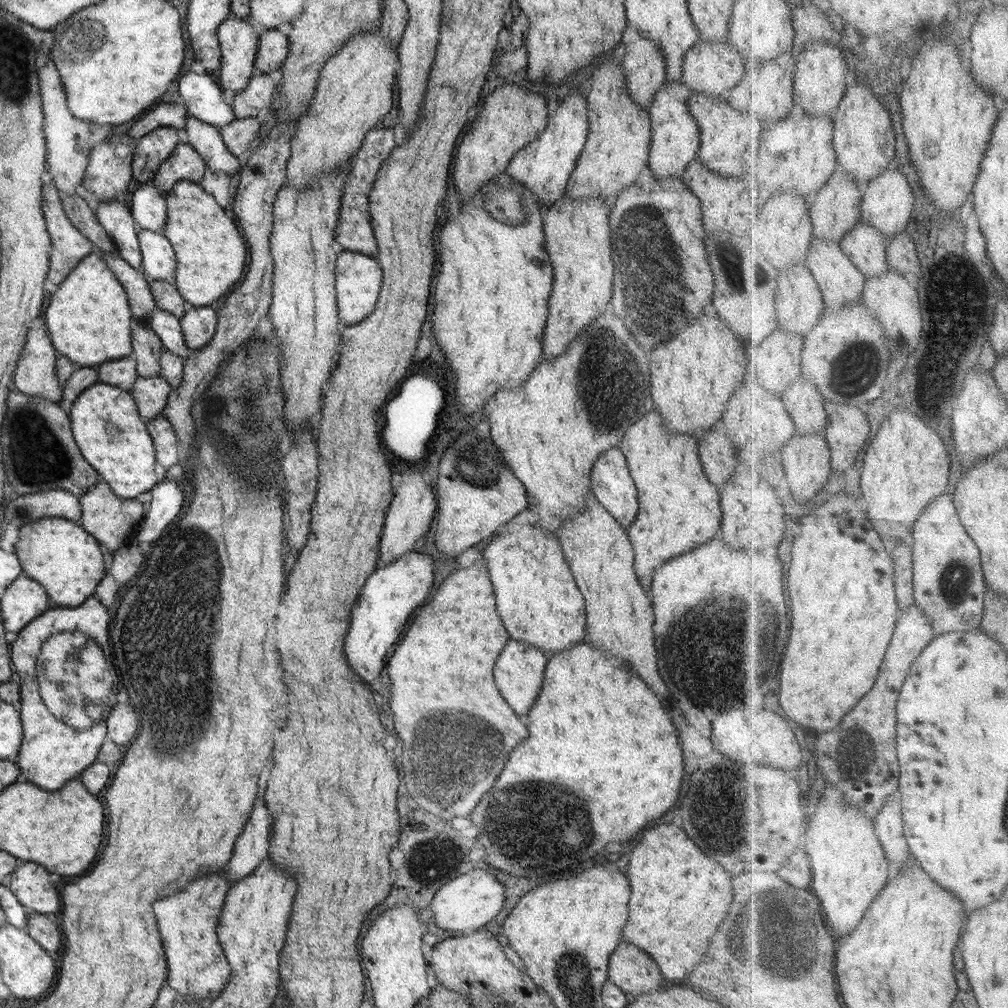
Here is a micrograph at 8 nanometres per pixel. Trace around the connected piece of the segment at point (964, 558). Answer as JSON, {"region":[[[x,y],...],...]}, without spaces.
{"region":[[[955,495],[937,498],[915,526],[916,602],[931,620],[936,634],[970,632],[983,626],[986,592],[990,589],[983,567],[982,549],[960,517]]]}

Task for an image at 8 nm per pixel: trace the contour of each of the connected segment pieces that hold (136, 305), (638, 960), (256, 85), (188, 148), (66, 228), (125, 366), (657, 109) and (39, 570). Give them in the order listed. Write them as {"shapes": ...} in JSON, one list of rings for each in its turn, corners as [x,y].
{"shapes":[[[[102,250],[98,252],[124,287],[134,322],[148,323],[157,304],[142,269],[134,268],[119,254],[110,254]]],[[[622,940],[608,960],[608,976],[622,992],[635,998],[660,991],[670,984],[646,952],[640,952],[638,947]]],[[[255,72],[248,86],[236,93],[230,108],[236,119],[256,117],[261,110],[273,104],[276,92],[276,84],[269,74]]],[[[178,143],[172,154],[158,167],[152,183],[165,197],[179,180],[200,183],[207,166],[198,151],[188,143]]],[[[43,184],[42,187],[42,212],[45,218],[46,228],[52,241],[52,248],[49,252],[49,271],[47,279],[50,282],[60,284],[69,272],[90,253],[96,251],[94,244],[88,240],[68,218],[62,204],[62,192],[55,185]]],[[[131,356],[118,360],[106,361],[97,366],[98,382],[130,391],[139,377],[137,364]]],[[[666,82],[654,95],[647,112],[651,122],[651,141],[647,166],[657,180],[681,176],[695,159],[699,149],[700,131],[688,111],[687,98],[691,90],[681,82]]],[[[42,518],[22,524],[15,543],[23,574],[39,582],[52,605],[76,608],[95,592],[98,582],[106,575],[101,544],[88,534],[79,522],[62,518]]]]}

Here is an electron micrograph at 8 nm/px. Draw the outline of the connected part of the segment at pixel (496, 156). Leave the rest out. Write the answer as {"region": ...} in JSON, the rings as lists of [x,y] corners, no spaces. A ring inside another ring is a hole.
{"region":[[[509,79],[502,87],[494,89],[484,102],[482,111],[477,114],[474,124],[462,136],[462,143],[456,148],[452,182],[462,200],[474,196],[483,186],[492,185],[492,180],[505,172],[512,157],[528,146],[548,124],[547,99],[528,89],[520,89]]]}

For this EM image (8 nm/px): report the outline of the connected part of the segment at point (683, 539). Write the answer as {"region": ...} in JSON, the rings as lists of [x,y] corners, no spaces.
{"region":[[[652,409],[644,418],[637,420],[622,437],[618,446],[627,461],[629,474],[634,478],[634,484],[638,488],[638,500],[640,510],[638,518],[625,528],[628,533],[634,551],[634,570],[640,584],[644,589],[651,588],[651,578],[655,568],[666,561],[676,558],[700,544],[706,544],[712,540],[712,536],[720,530],[720,502],[718,502],[718,490],[708,482],[708,478],[702,472],[702,464],[698,460],[698,444],[692,436],[684,434],[670,434],[663,425],[661,414]]]}

